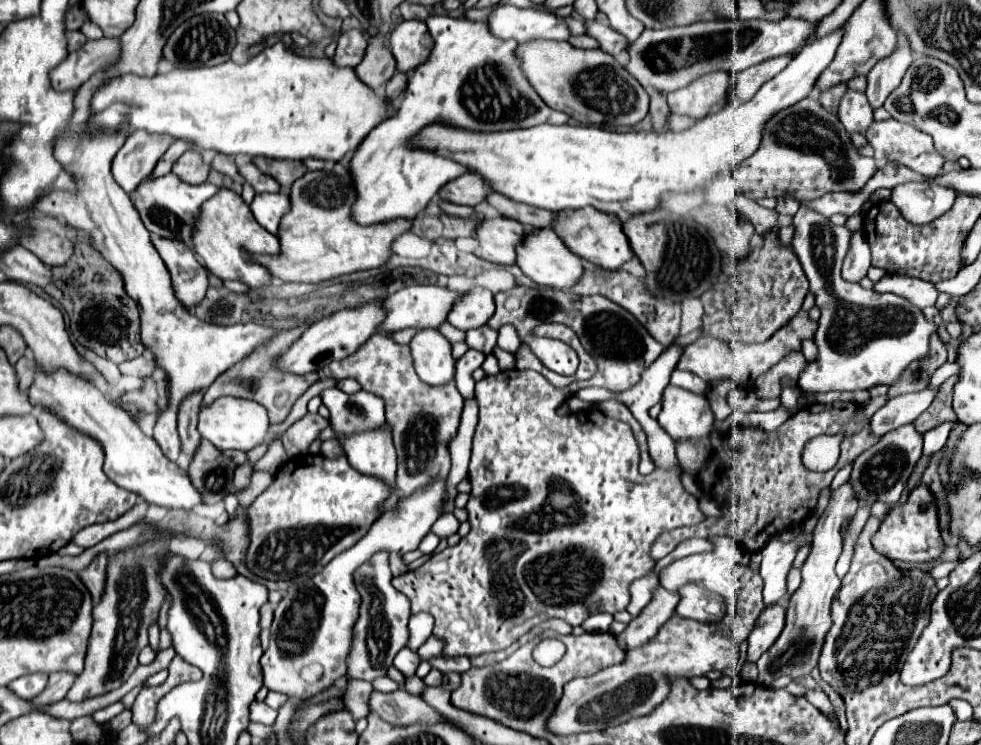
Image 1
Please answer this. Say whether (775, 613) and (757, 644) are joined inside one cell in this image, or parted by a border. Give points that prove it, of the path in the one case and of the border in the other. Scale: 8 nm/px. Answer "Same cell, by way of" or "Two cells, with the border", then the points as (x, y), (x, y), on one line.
Same cell, by way of (777, 620), (761, 639)

